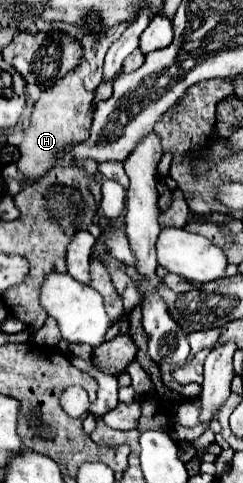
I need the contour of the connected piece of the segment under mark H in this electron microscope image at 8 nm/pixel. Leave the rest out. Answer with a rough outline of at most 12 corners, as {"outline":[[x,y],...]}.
{"outline":[[81,67],[43,91],[17,161],[23,183],[89,137]]}

